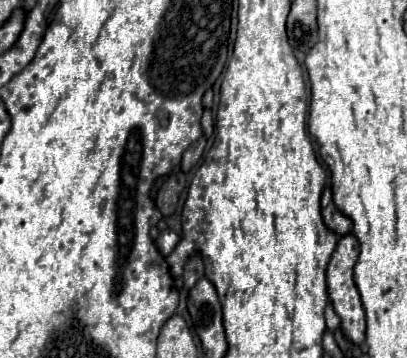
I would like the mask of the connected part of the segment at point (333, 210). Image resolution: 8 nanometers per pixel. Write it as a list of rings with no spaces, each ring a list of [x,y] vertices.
[[[326,188],[322,194],[322,218],[324,218],[326,226],[330,230],[334,230],[338,236],[344,236],[346,232],[352,230],[352,220],[336,208],[330,188]]]

